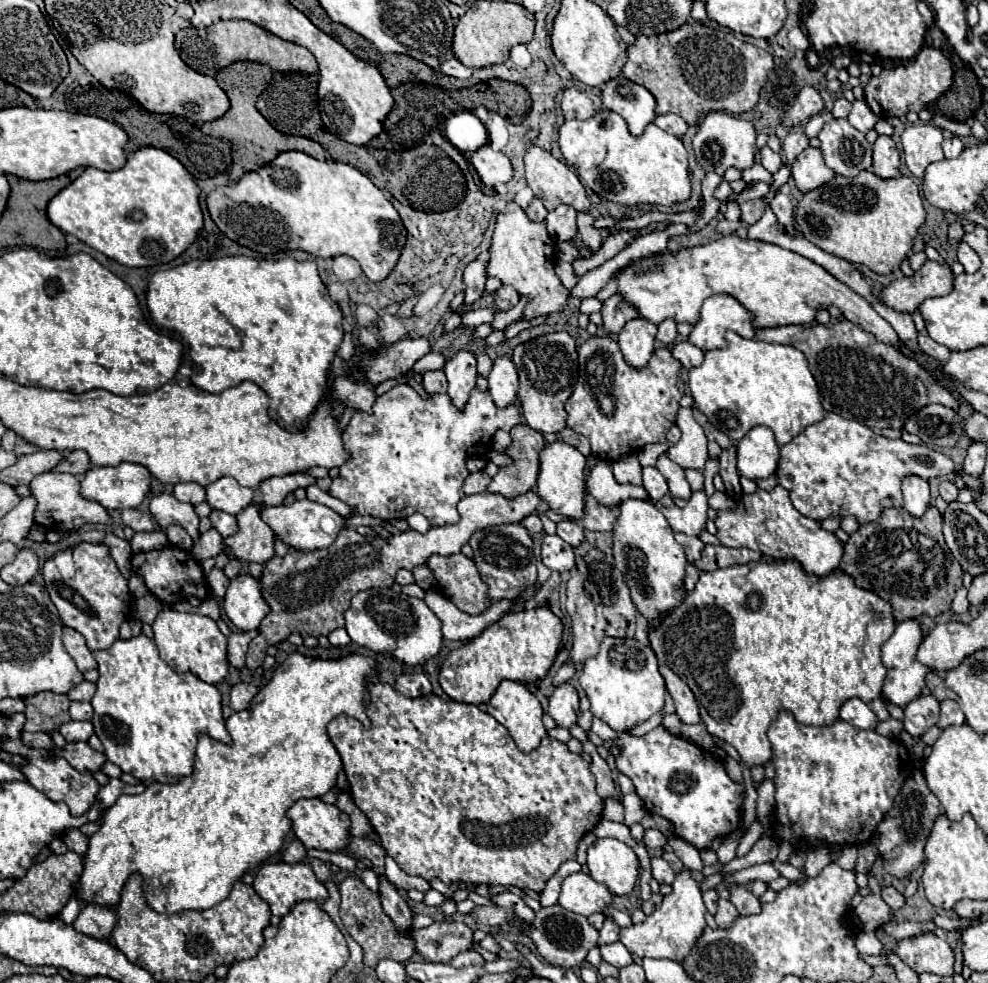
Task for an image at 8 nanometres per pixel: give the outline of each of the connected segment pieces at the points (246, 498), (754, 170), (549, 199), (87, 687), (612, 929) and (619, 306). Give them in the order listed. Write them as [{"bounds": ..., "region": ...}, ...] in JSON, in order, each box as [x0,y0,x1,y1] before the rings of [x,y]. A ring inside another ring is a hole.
[{"bounds":[205,477,255,515],"region":[[[221,477],[205,487],[205,499],[211,509],[221,509],[229,515],[237,515],[247,507],[255,497],[255,489],[241,487],[231,477]]]},{"bounds":[742,163,773,186],"region":[[[755,163],[749,169],[742,172],[742,179],[747,184],[756,181],[765,181],[770,186],[773,183],[773,175],[769,173],[761,164]]]},{"bounds":[525,145,591,213],"region":[[[533,145],[527,153],[525,153],[525,179],[527,179],[527,185],[533,189],[535,197],[543,197],[543,205],[547,211],[553,211],[555,207],[559,205],[571,205],[577,213],[579,211],[591,211],[591,201],[587,199],[587,193],[585,193],[585,187],[581,185],[579,177],[559,159],[555,159],[549,151]]]},{"bounds":[67,681,95,701],"region":[[[89,681],[79,683],[77,687],[73,687],[73,689],[67,693],[67,697],[69,697],[71,701],[89,701],[93,695],[95,695],[95,683],[89,683]]]},{"bounds":[597,919,619,945],"region":[[[605,919],[603,927],[599,931],[597,945],[609,945],[609,943],[615,943],[615,941],[619,941],[619,927],[611,919]]]},{"bounds":[601,295,637,335],"region":[[[613,295],[603,301],[601,315],[603,315],[603,329],[609,335],[619,333],[629,319],[637,317],[635,307],[627,307],[627,303],[623,303],[623,299],[619,299],[619,295]]]}]

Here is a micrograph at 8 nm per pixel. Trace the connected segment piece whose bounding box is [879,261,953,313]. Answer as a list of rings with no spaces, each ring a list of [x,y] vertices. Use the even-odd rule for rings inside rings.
[[[927,261],[913,277],[903,277],[893,281],[879,293],[883,301],[893,311],[915,313],[915,309],[929,297],[943,297],[953,287],[953,275],[949,265],[939,265]]]

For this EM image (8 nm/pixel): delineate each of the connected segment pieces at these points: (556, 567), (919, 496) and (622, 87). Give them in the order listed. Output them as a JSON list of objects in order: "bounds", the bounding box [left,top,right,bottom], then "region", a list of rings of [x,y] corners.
[{"bounds":[541,535,575,573],"region":[[[545,535],[541,545],[541,561],[551,571],[563,573],[575,567],[575,553],[569,543],[565,543],[559,535]]]},{"bounds":[903,477,929,517],"region":[[[919,477],[903,479],[903,509],[913,517],[921,517],[929,507],[929,483]]]},{"bounds":[601,75,655,135],"region":[[[623,75],[601,85],[601,99],[607,109],[625,119],[631,135],[641,135],[655,121],[655,97]]]}]

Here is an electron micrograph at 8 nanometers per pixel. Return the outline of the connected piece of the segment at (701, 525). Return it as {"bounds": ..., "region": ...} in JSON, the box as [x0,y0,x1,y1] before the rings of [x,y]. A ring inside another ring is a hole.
{"bounds":[647,491,707,535],"region":[[[695,491],[685,507],[676,507],[673,504],[671,507],[663,507],[659,501],[653,501],[653,499],[647,499],[651,501],[655,507],[659,507],[659,511],[667,517],[669,525],[673,531],[681,531],[685,535],[699,535],[703,529],[705,529],[705,523],[707,523],[707,495],[703,491]]]}

